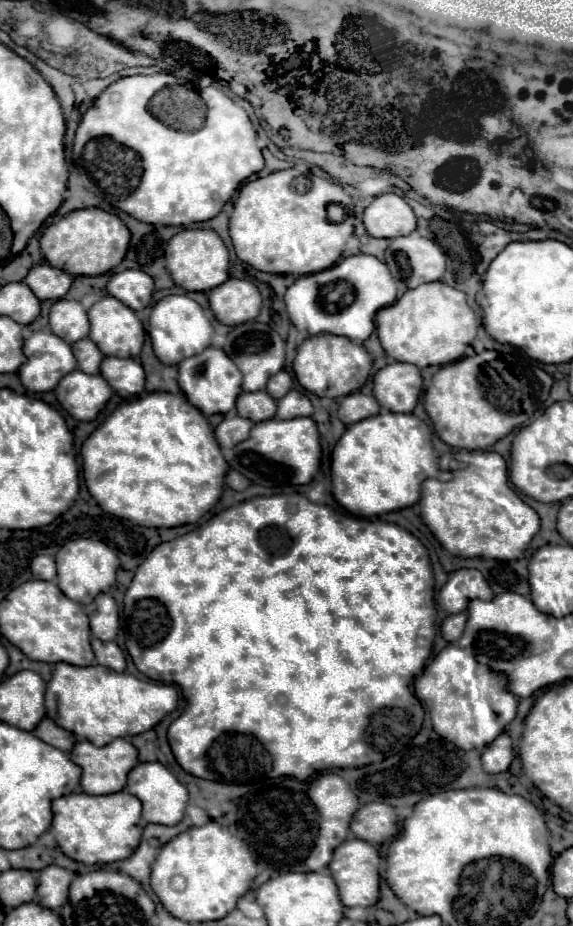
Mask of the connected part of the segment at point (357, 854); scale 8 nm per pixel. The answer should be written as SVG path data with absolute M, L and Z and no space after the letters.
M346 840L334 850L330 862L330 874L336 880L340 900L344 906L372 906L378 902L380 894L380 854L378 850L364 840Z

